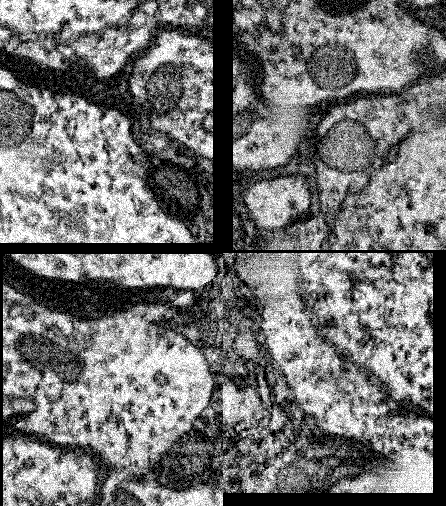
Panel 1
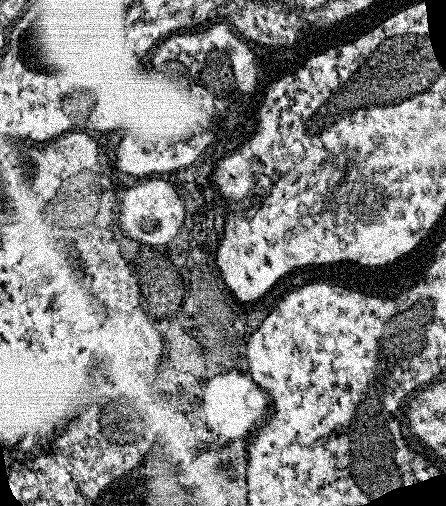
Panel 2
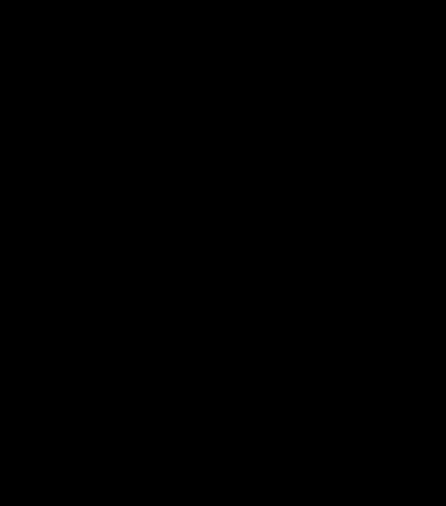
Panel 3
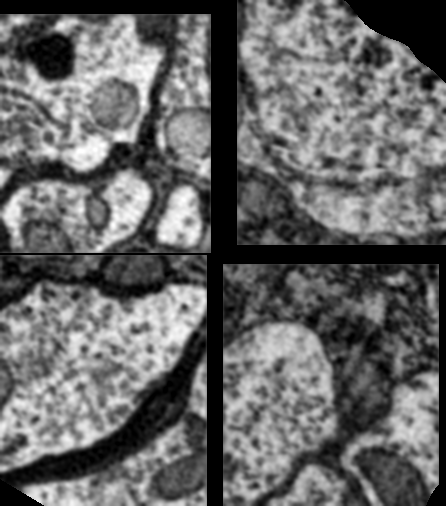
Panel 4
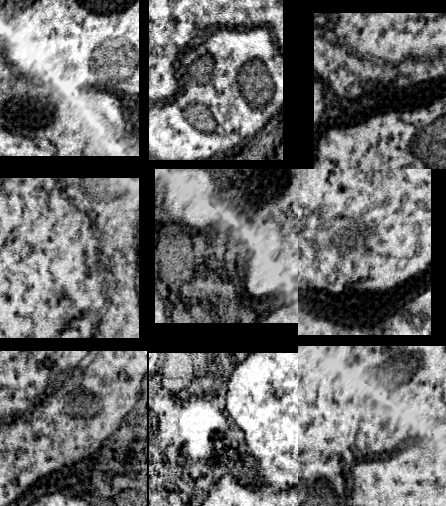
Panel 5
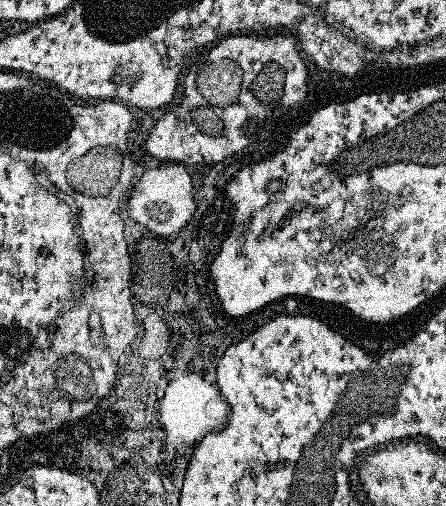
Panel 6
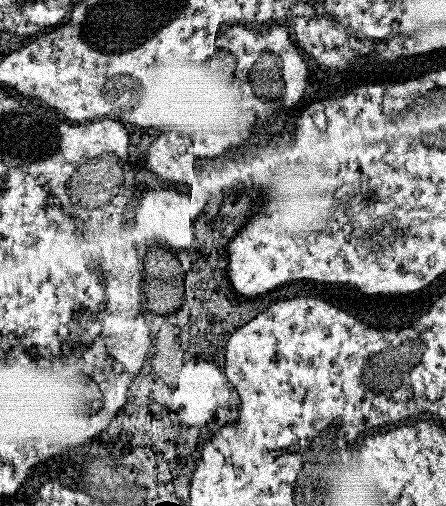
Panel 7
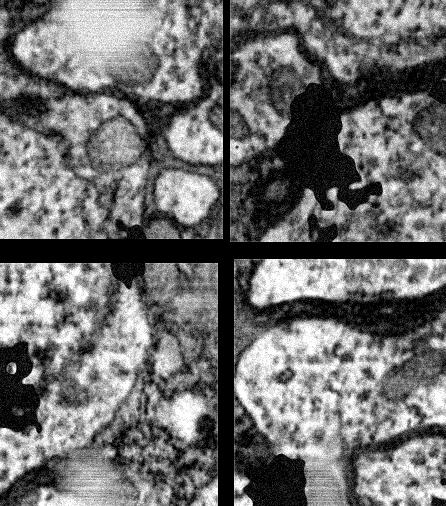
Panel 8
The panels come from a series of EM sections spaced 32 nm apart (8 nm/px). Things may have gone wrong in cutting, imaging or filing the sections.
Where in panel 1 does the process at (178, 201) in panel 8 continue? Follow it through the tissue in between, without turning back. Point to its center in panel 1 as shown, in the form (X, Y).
(273, 204)

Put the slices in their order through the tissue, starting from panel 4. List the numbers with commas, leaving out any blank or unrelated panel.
4, 1, 8, 5, 7, 2, 6

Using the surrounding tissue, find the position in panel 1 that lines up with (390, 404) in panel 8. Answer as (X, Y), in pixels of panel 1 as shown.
(57, 407)

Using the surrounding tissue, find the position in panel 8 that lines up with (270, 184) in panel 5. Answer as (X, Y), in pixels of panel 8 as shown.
(278, 193)

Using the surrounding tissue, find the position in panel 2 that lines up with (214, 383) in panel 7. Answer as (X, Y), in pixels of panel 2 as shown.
(245, 392)

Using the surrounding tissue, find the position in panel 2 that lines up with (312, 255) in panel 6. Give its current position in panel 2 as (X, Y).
(305, 224)

